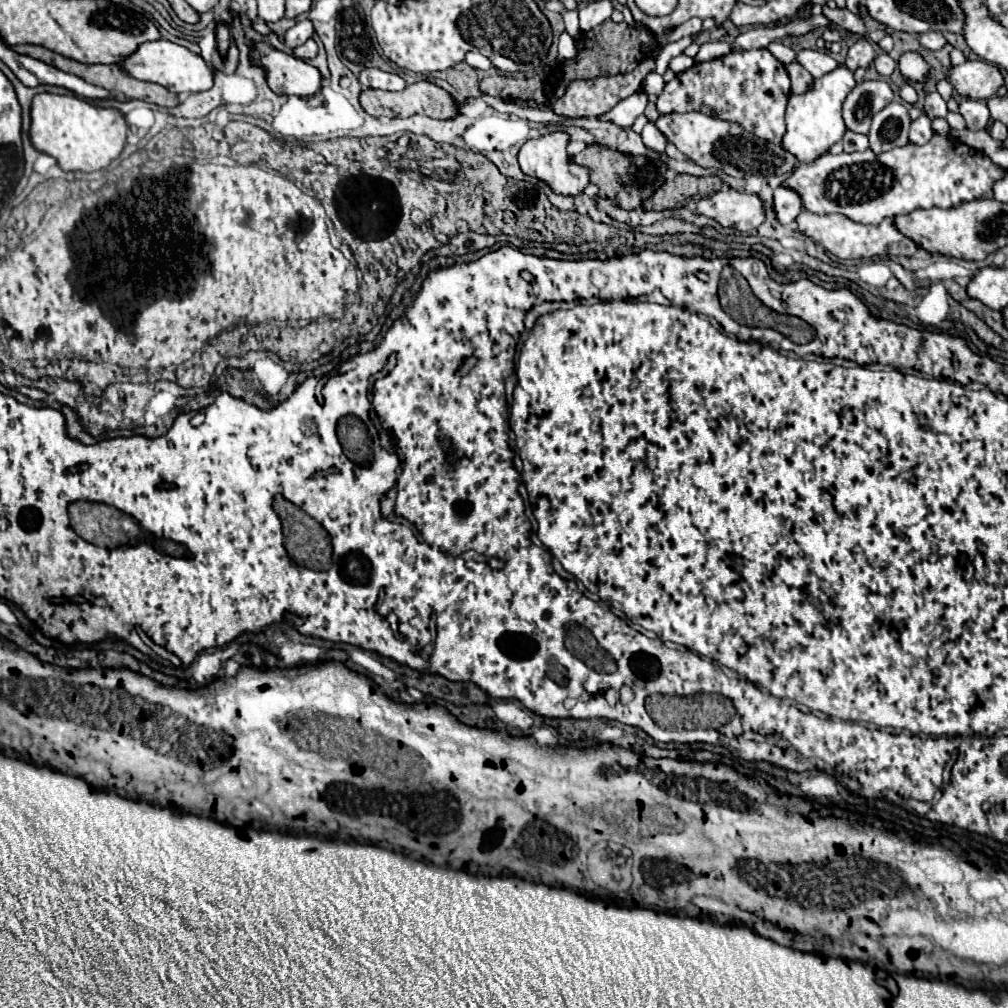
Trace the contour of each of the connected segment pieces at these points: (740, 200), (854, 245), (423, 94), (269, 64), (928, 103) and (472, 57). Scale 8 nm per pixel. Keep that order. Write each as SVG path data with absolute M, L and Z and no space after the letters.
M721 188L713 196L699 200L695 214L711 218L723 228L735 226L739 232L753 230L765 220L759 196L743 194L733 188Z
M801 212L795 222L797 222L797 232L813 238L827 252L835 254L841 260L847 260L847 258L873 258L873 256L879 256L879 258L885 258L885 256L911 256L919 250L915 246L915 242L911 242L907 236L903 236L899 230L895 230L891 218L885 218L877 226L865 226L865 224L851 222L849 218L843 218L841 214L817 216L817 214Z
M421 80L415 84L409 84L405 90L401 92L385 92L385 90L363 90L359 96L359 104L361 108L379 118L379 116L387 116L387 118L407 118L413 114L425 114L429 118L437 118L437 120L445 120L445 118L453 118L457 114L455 108L455 100L449 96L449 92L445 92L443 88Z
M267 50L261 60L267 84L277 94L287 96L311 96L321 88L321 74L301 58L285 54L281 50Z
M931 92L925 98L925 114L933 120L933 118L945 118L947 116L947 104L945 100L939 96L939 92Z
M479 52L467 54L467 64L473 66L475 70L489 70L491 68L491 62L487 58L483 58L483 54L479 54Z

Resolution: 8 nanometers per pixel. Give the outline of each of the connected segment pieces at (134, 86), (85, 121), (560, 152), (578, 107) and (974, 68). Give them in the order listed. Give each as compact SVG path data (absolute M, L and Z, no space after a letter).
M31 44L11 46L11 50L17 52L17 54L25 54L25 56L31 56L31 58L35 58L35 60L41 60L41 62L45 62L45 64L49 64L49 66L55 66L55 68L63 70L63 72L75 74L75 76L83 78L83 80L89 82L89 84L101 86L101 88L111 90L111 92L115 92L115 94L123 94L125 98L131 98L131 100L137 98L137 100L145 100L145 102L151 102L151 104L157 104L157 106L163 106L163 108L173 108L173 106L179 104L179 102L177 102L177 96L171 94L167 88L163 88L163 86L159 86L159 84L151 84L151 82L143 82L143 80L131 78L131 76L129 76L121 66L117 66L117 64L81 64L81 62L75 62L75 60L71 60L71 58L63 58L61 54L55 54L55 52L51 52L51 50L43 48L43 46L31 46Z
M37 94L31 102L31 144L35 150L53 156L65 172L95 172L107 168L121 154L127 130L119 110L97 108L77 96Z
M551 132L551 134L545 134L541 138L533 138L533 140L525 142L517 154L521 172L531 176L531 178L543 180L557 194L563 194L563 196L581 194L583 188L589 184L589 170L585 166L577 166L569 160L567 150L565 150L567 142L569 142L569 136L563 132Z
M655 58L643 60L639 62L639 66L631 72L631 74L619 74L619 76L611 76L611 78L597 78L597 80L575 80L571 82L571 86L567 88L565 96L561 100L557 100L555 104L549 106L549 110L557 112L557 114L565 114L569 118L581 118L581 116L589 116L595 118L599 114L605 114L607 110L611 110L611 106L615 106L619 100L635 94L637 90L641 90L641 80L653 72L655 68Z
M967 60L961 66L951 66L947 80L955 88L957 96L971 100L987 100L995 96L999 86L1003 86L1003 76L999 68L985 60Z

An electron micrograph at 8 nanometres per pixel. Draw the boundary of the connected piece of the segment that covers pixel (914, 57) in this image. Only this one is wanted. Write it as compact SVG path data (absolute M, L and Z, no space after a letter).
M903 52L897 62L897 68L907 82L923 84L929 80L931 66L927 64L927 60L919 52Z

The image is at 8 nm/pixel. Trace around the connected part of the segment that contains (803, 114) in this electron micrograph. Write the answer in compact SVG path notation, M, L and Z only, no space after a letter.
M839 66L833 72L825 74L823 78L817 78L813 84L813 90L801 96L791 94L787 112L785 112L785 122L787 122L787 132L783 136L783 148L791 152L799 164L809 164L815 162L819 156L827 154L833 144L837 144L843 134L845 134L845 124L841 118L841 104L843 98L855 88L853 74Z

